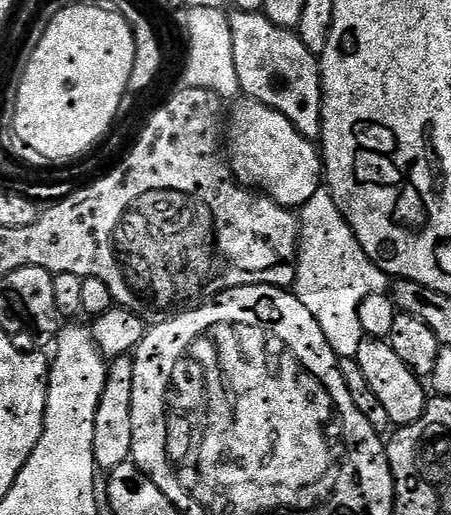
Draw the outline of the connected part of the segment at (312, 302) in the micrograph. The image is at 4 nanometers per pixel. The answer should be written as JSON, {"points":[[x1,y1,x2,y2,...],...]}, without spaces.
{"points":[[325,186,319,187,317,194,305,202,299,217,299,261,297,262,297,278,293,285,295,297,301,302,305,302,305,307,309,309,309,314,317,318,317,326,321,326,321,331,325,333,325,339,329,346,340,358,353,358,365,339,363,327,361,326,361,302,369,298,369,294,381,294,387,292,389,288,389,277,386,272,382,272,377,265,365,254,361,242,353,234,349,222,341,214,337,202,333,202,333,194]]}

